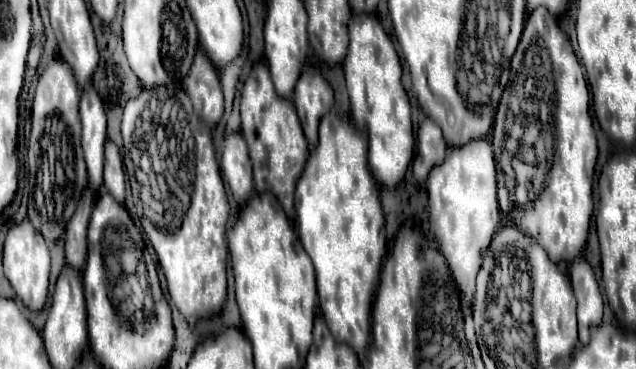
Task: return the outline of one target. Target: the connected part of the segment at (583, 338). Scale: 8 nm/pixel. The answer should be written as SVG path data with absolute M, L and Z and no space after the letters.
M580 257L572 263L570 283L578 303L580 343L586 345L590 341L590 327L596 327L602 323L602 307L604 307L598 281L594 277L592 267L586 263L586 259Z

